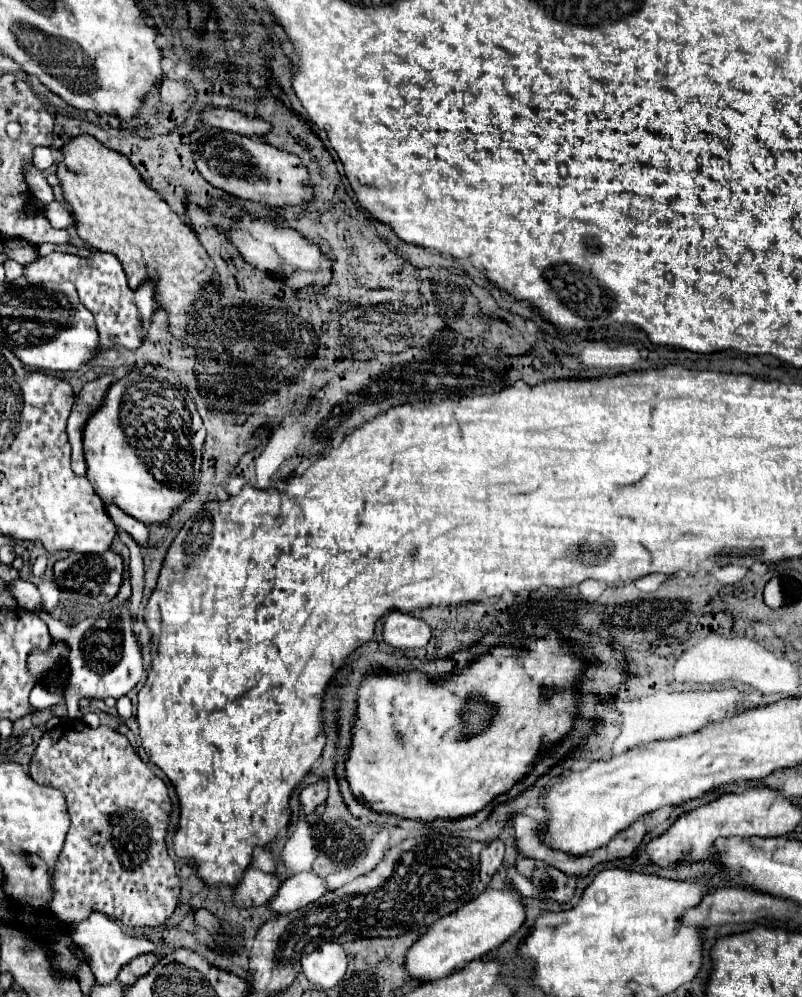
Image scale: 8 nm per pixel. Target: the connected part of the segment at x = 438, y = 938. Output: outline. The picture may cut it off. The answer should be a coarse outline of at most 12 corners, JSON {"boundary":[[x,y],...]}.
{"boundary":[[486,888],[406,954],[418,980],[450,976],[526,920],[514,888]]}

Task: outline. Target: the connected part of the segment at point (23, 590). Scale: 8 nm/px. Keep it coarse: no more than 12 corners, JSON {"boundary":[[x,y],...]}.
{"boundary":[[16,580],[8,586],[18,606],[44,610],[42,596],[34,584]]}

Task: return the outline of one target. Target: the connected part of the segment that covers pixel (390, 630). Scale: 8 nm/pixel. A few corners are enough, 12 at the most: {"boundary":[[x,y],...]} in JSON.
{"boundary":[[390,610],[384,642],[424,648],[432,628],[410,614]]}

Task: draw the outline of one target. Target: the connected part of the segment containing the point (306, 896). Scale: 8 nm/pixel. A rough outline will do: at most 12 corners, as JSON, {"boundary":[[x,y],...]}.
{"boundary":[[300,872],[282,882],[270,908],[290,914],[328,892],[316,872]]}

